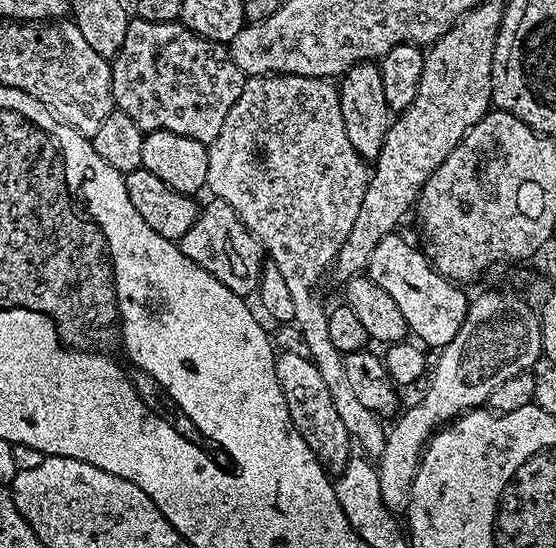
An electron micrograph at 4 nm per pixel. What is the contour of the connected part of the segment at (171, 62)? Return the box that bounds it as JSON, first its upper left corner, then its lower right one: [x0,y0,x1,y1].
[110,17,246,144]

